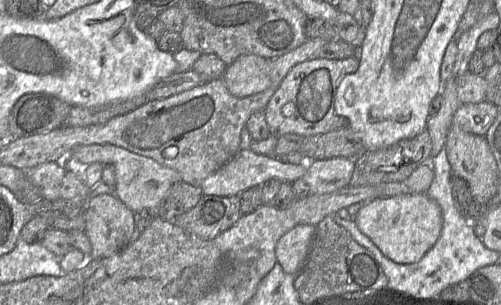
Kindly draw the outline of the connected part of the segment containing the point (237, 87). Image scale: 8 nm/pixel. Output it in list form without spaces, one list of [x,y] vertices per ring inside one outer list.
[[[241,55],[228,65],[221,79],[229,92],[238,98],[265,91],[271,86],[268,59],[258,55]]]

